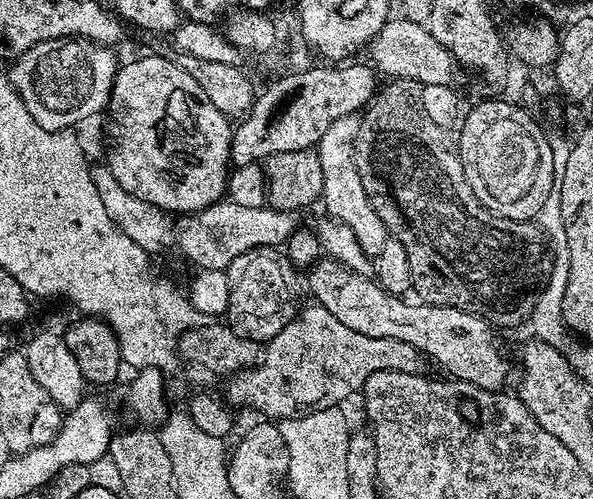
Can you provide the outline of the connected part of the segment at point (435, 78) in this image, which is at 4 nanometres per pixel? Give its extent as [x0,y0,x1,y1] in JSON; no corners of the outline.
[367,16,457,85]

